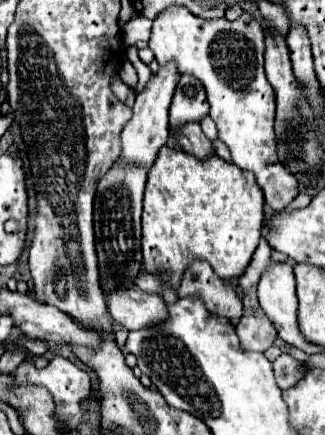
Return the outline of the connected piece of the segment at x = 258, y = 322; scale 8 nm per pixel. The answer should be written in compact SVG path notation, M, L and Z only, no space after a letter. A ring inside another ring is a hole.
M251 288L247 296L243 296L243 306L245 306L245 314L235 326L241 348L249 352L265 352L277 338L277 332L257 304L255 288ZM251 308L257 308L257 316L251 314Z

